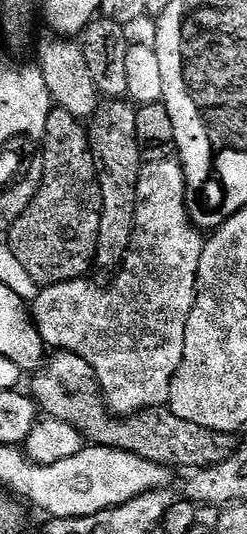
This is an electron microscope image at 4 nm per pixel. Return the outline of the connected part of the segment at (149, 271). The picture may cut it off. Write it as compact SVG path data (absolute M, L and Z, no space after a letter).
M172 158L161 162L153 162L152 164L143 164L139 169L139 177L137 178L137 222L135 223L133 242L126 258L123 259L122 264L119 265L114 273L114 276L116 275L115 281L108 288L102 288L101 285L94 284L91 278L49 284L40 287L34 300L30 301L31 319L34 320L44 345L51 350L72 352L81 358L85 358L85 362L89 362L89 366L93 366L93 374L97 374L97 382L103 388L103 398L107 402L107 407L120 418L133 416L136 412L142 412L145 408L162 408L167 404L167 399L171 393L171 383L177 374L177 366L181 366L181 358L185 354L185 326L189 318L189 310L193 310L195 287L197 286L197 270L201 262L201 250L204 243L204 233L195 227L195 223L187 213L187 184L183 181L183 168L180 167L178 159Z

